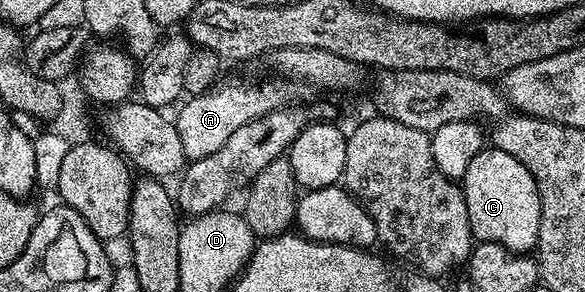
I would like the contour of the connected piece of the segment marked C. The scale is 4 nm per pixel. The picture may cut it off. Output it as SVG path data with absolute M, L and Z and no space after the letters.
M482 147L465 171L463 191L467 218L474 237L481 242L495 242L509 252L529 254L537 247L541 225L541 195L531 178L531 170L503 150Z

